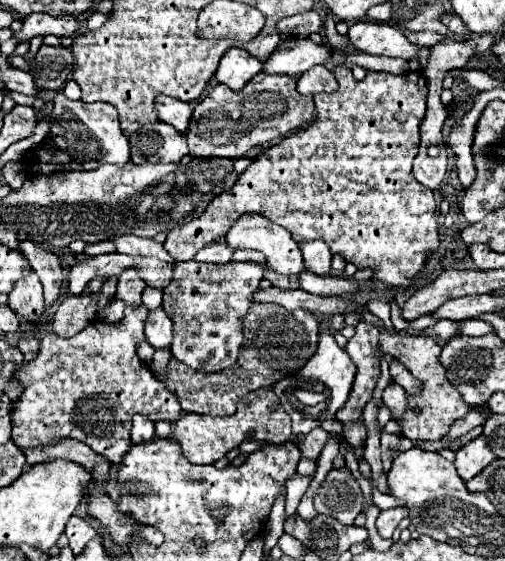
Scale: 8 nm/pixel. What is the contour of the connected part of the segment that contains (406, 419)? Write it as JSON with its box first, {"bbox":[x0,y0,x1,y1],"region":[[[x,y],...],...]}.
{"bbox":[363,312,469,440],"region":[[[363,312],[363,320],[371,322],[371,324],[377,324],[383,330],[381,342],[379,342],[383,352],[393,356],[401,364],[405,364],[405,368],[423,384],[419,394],[407,396],[407,410],[399,418],[401,434],[409,440],[439,440],[439,438],[443,438],[449,432],[451,424],[467,414],[469,406],[463,402],[461,394],[447,380],[447,370],[443,370],[443,366],[439,362],[441,348],[435,344],[433,338],[427,338],[427,336],[411,338],[411,336],[399,336],[397,332],[389,334],[383,328],[383,322],[379,318],[375,318],[371,312]]]}

